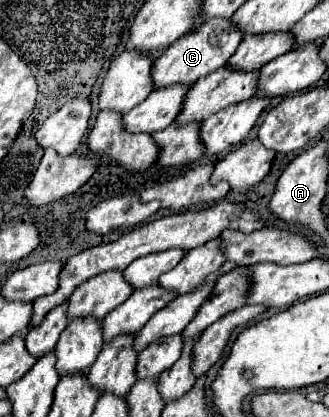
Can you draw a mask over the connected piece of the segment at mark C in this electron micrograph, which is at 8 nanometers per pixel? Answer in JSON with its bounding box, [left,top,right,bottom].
[150,20,242,90]

